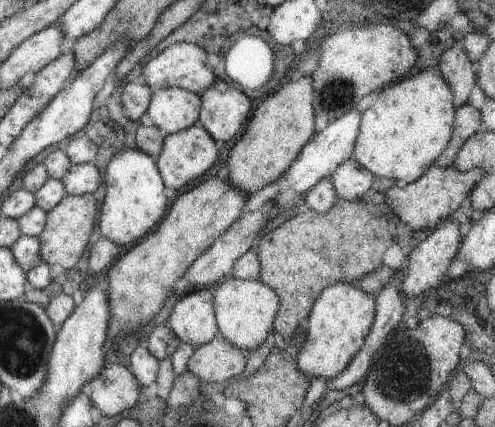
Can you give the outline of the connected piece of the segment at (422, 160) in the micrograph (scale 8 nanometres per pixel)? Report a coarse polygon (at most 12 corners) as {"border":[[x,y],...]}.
{"border":[[433,68],[382,88],[350,158],[377,177],[421,177],[455,110]]}

